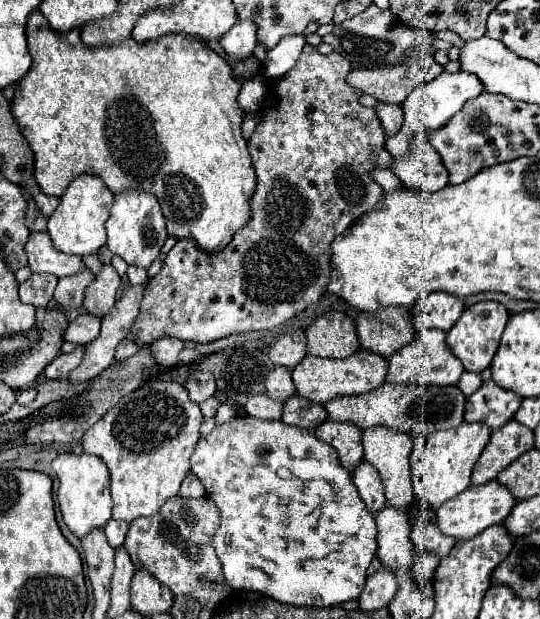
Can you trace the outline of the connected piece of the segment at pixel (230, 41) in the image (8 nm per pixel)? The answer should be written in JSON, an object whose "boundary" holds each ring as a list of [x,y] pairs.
{"boundary":[[[236,18],[234,26],[220,38],[220,46],[228,56],[248,58],[256,46],[256,24],[252,20]]]}

